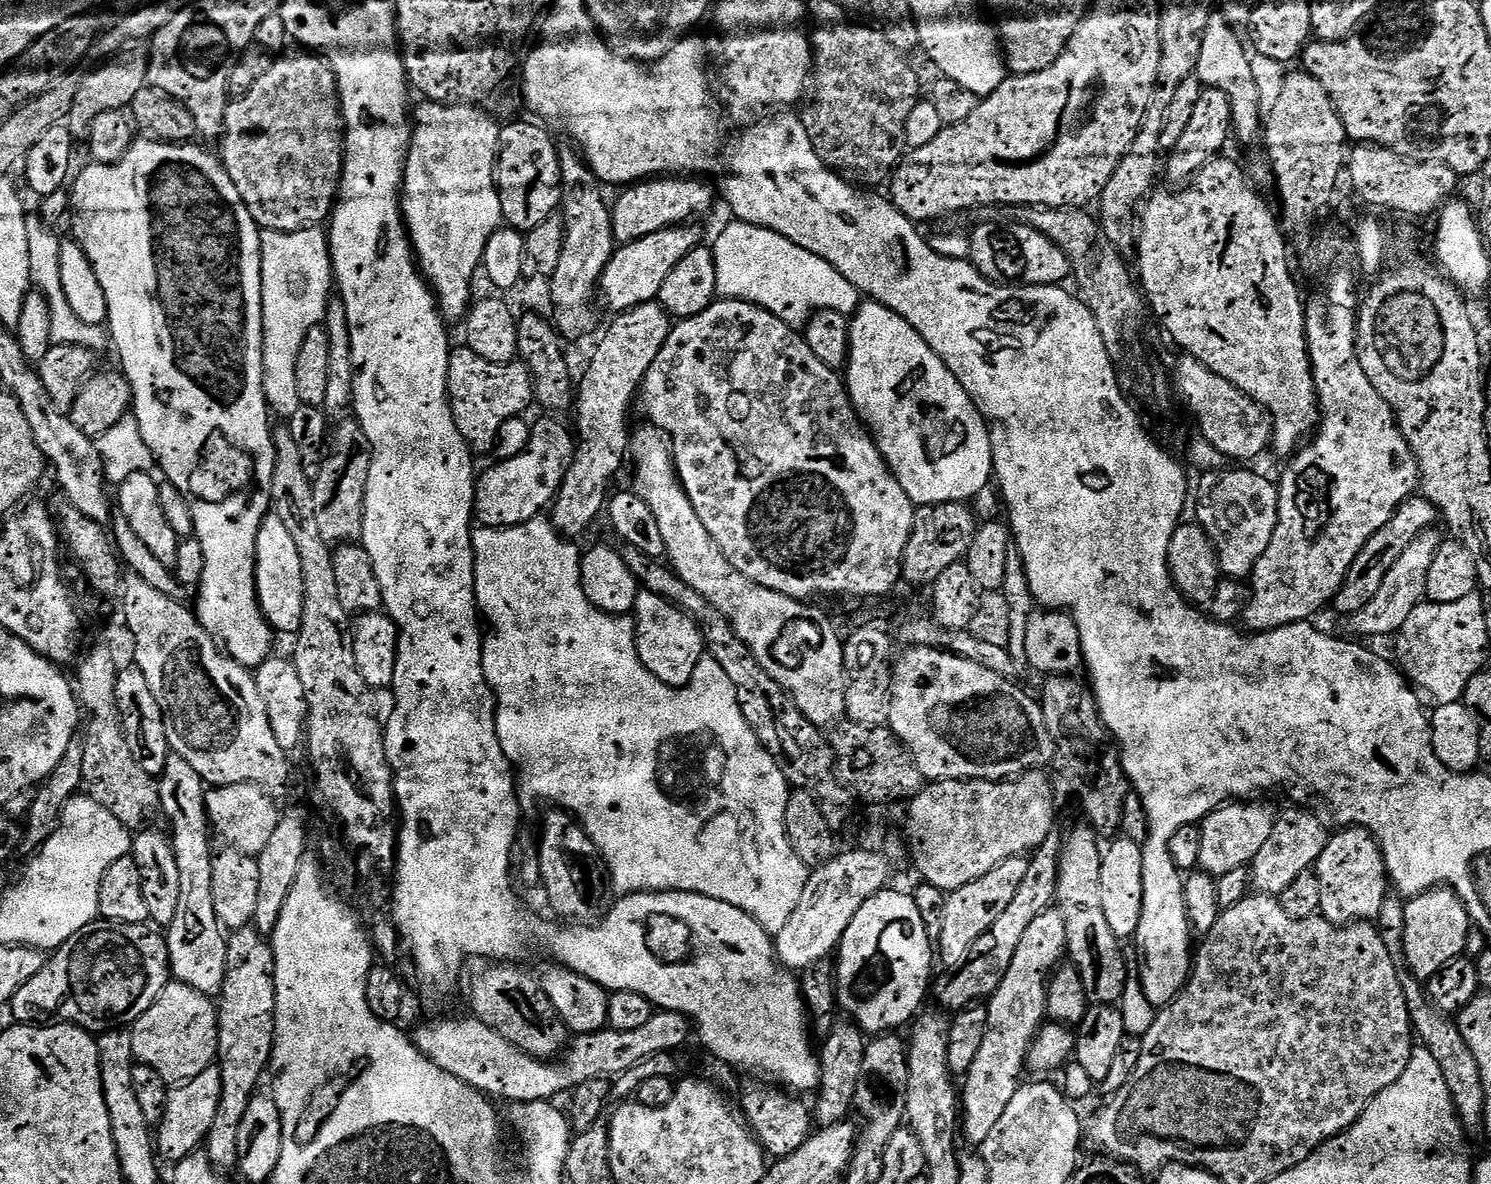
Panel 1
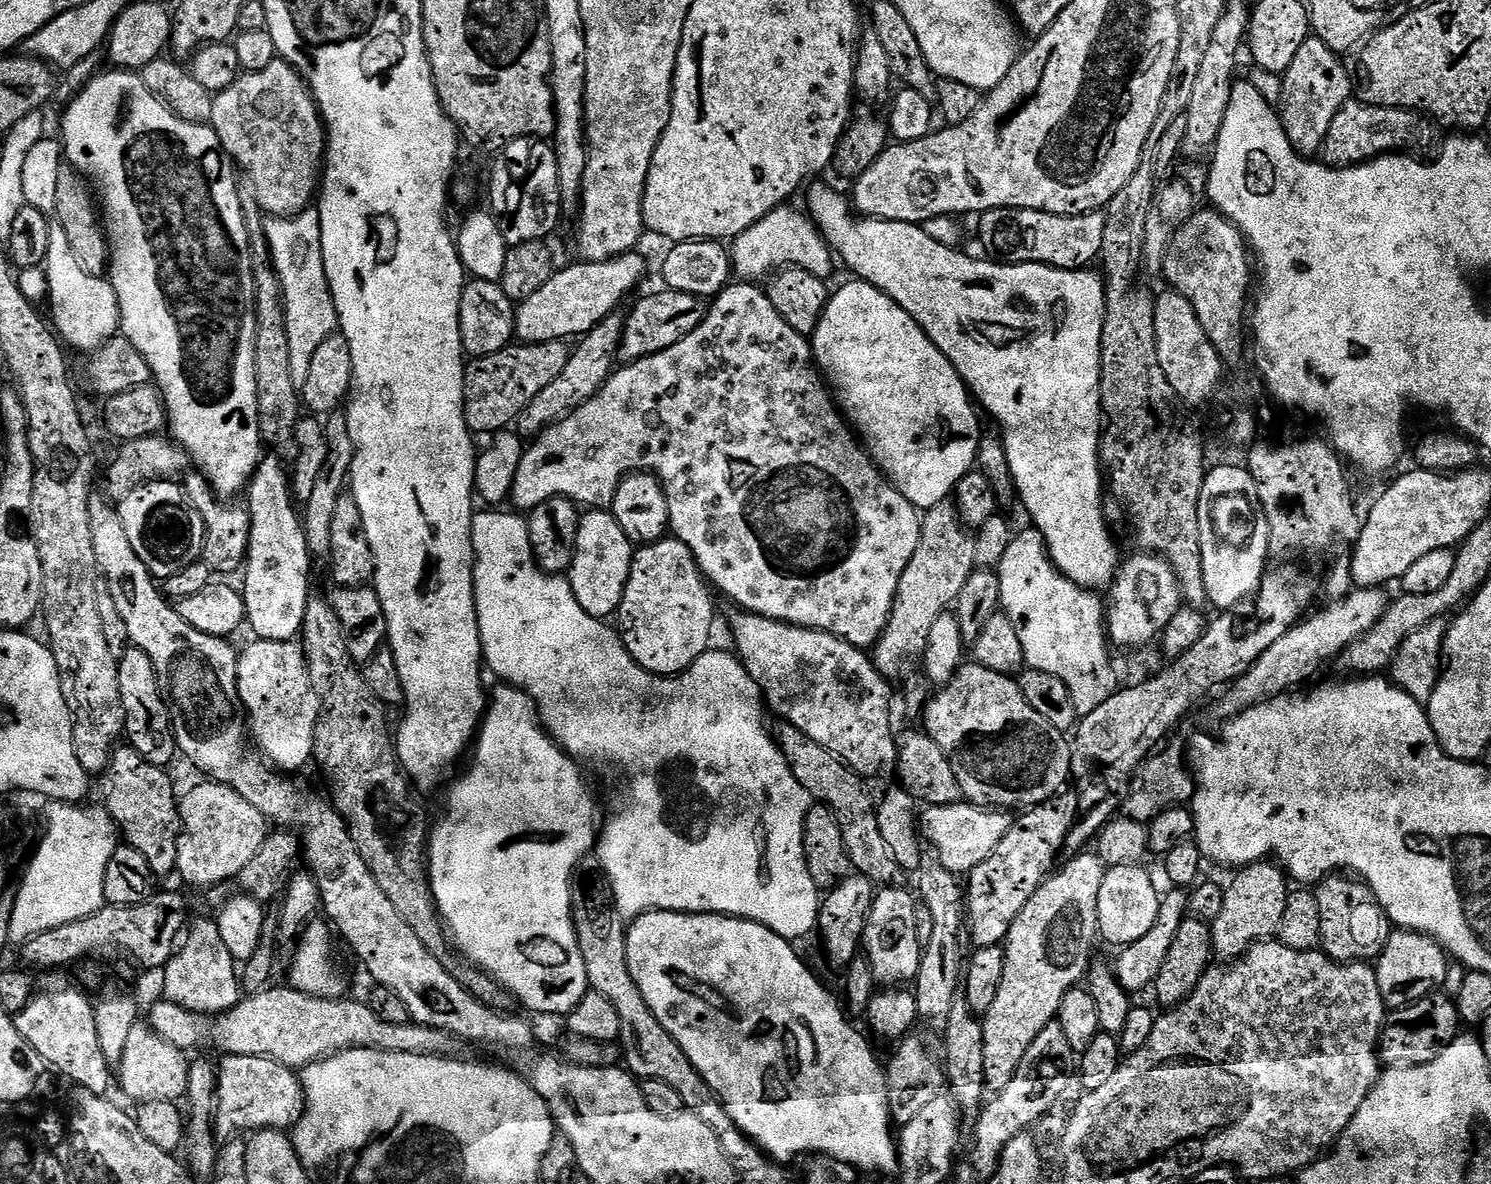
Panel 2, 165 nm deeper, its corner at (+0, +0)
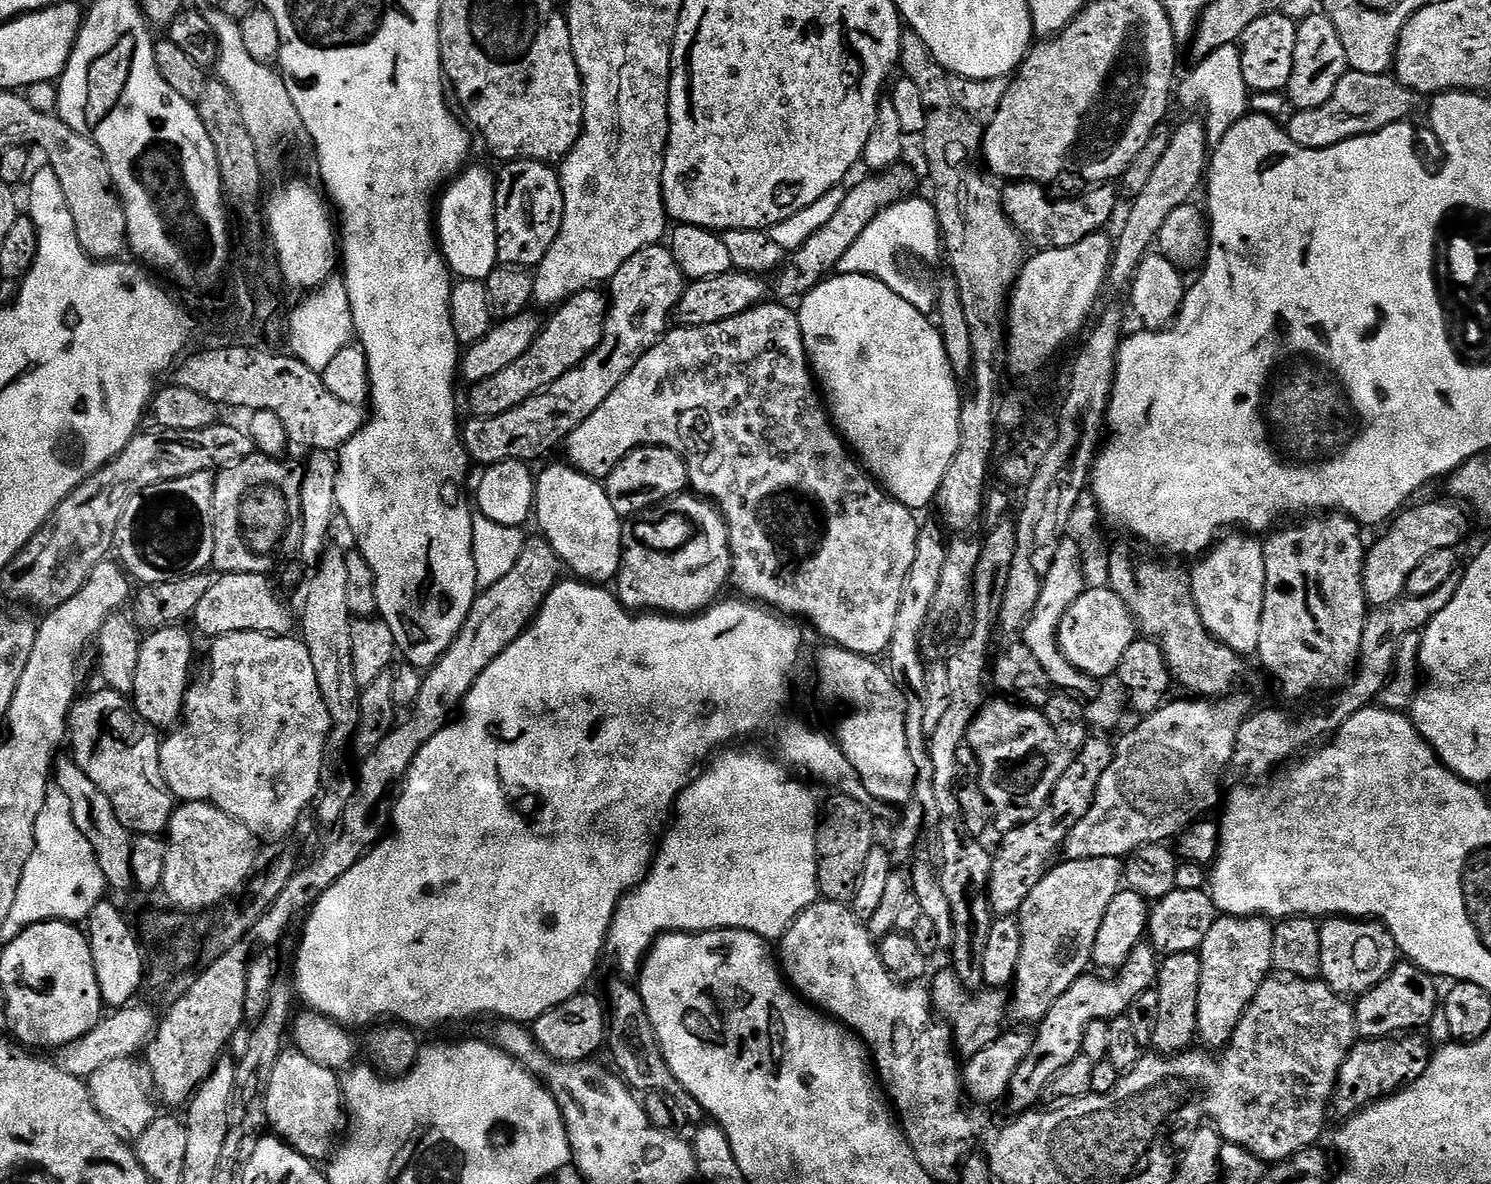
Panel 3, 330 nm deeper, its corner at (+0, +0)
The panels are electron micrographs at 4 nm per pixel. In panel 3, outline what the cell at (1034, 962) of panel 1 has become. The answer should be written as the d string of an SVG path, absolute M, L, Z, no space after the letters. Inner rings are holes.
M1094 857L1091 860L1069 860L1064 864L1049 867L1026 898L1018 913L1020 926L1020 957L1016 967L1014 989L1010 1012L1020 1020L1039 1022L1060 995L1074 985L1075 980L1087 973L1092 960L1092 947L1096 945L1096 935L1102 926L1102 918L1113 898L1122 891L1122 864L1114 857Z

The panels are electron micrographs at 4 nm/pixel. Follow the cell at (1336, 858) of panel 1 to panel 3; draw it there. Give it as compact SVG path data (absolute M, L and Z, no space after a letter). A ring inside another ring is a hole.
M1328 918L1319 929L1320 976L1333 992L1345 998L1363 996L1375 984L1381 984L1398 963L1395 938L1387 926L1371 918Z

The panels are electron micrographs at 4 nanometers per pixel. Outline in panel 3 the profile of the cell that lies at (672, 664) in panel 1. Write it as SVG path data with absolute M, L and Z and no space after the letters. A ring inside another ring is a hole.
M688 494L674 496L659 510L623 525L620 571L614 581L623 607L687 618L703 612L721 595L724 583L729 583L734 559L730 528L719 511L709 516L700 512L699 503Z

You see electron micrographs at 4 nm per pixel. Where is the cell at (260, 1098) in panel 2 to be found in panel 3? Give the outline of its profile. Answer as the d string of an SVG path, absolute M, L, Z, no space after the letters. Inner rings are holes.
M284 1050L280 1054L270 1078L267 1105L267 1127L285 1144L307 1157L335 1134L340 1119L346 1116L341 1077L333 1069L323 1068L318 1062L306 1058L306 1054L295 1050Z

